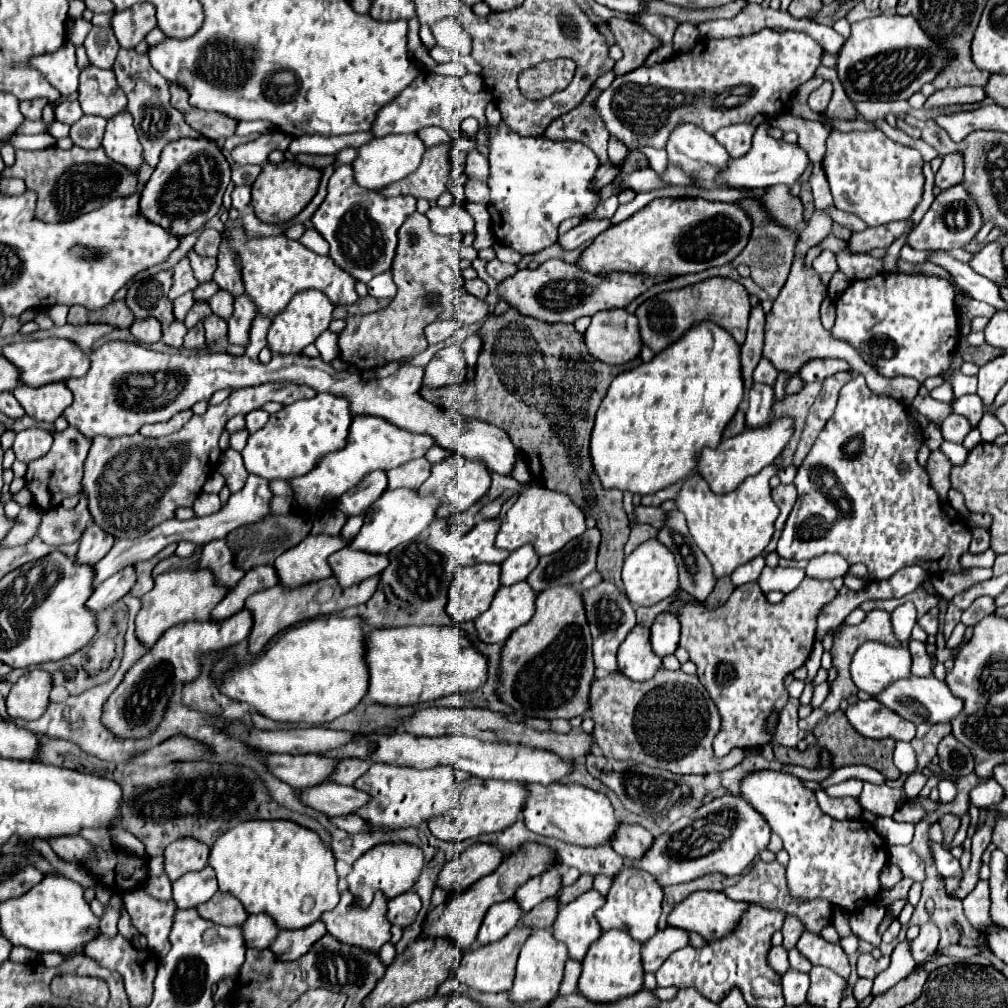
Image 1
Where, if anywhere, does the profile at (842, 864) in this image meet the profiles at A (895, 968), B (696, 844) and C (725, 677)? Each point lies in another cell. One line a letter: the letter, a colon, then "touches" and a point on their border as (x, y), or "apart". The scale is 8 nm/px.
A: apart
B: touches (759, 812)
C: apart

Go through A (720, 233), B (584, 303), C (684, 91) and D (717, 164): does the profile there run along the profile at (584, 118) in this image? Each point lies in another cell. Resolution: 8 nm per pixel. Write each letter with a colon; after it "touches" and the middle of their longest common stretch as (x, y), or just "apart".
A: apart
B: apart
C: touches (600, 116)
D: apart

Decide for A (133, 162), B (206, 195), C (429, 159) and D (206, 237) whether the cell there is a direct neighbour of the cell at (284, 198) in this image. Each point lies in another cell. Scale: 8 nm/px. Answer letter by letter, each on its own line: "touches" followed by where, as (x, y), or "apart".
A: apart
B: apart
C: apart
D: apart

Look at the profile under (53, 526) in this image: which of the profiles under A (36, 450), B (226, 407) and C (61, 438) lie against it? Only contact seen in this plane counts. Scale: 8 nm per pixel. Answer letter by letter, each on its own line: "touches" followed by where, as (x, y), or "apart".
A: apart
B: touches (87, 504)
C: touches (51, 508)

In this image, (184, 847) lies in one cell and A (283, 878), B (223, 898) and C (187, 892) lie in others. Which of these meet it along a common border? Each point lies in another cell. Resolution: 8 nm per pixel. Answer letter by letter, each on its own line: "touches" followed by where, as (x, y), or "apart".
A: touches (209, 855)
B: apart
C: touches (190, 872)

